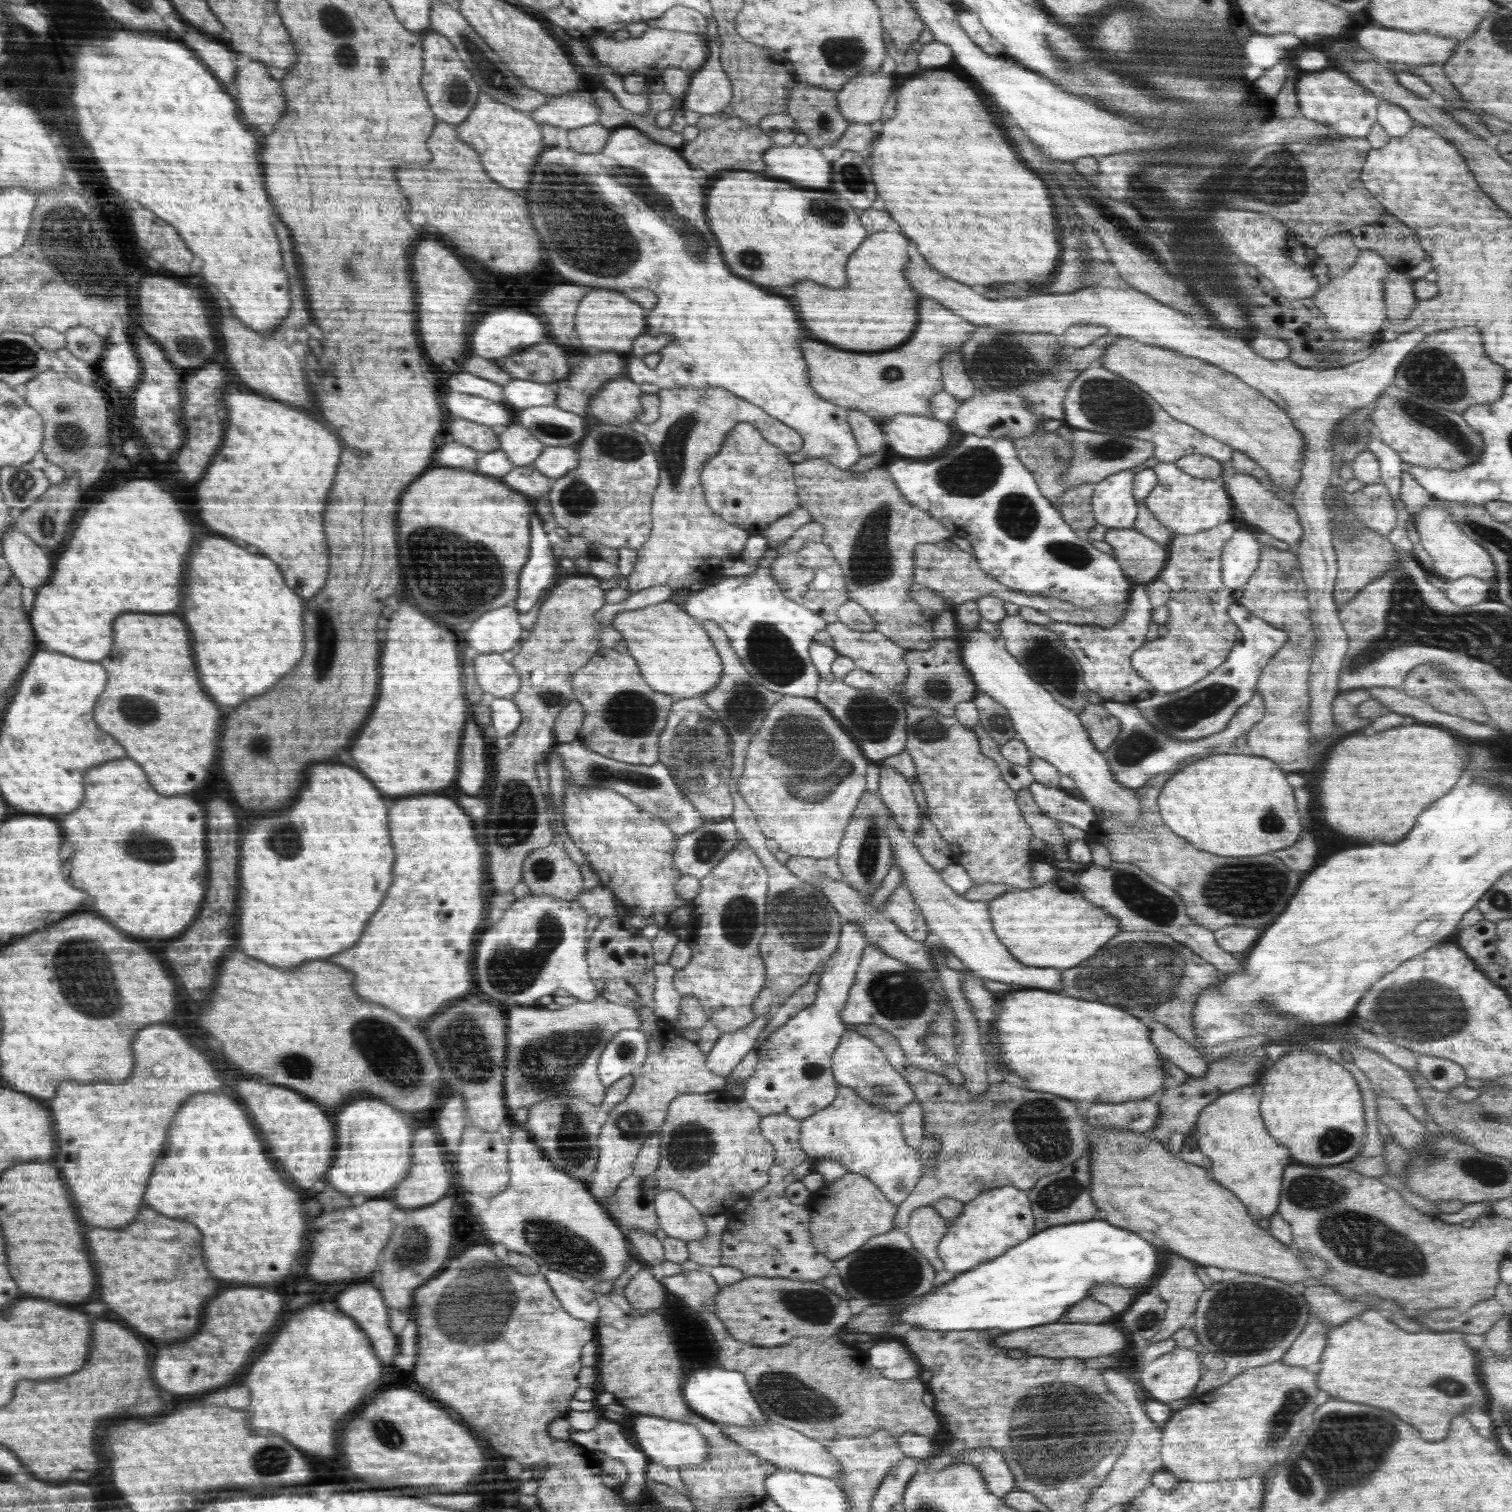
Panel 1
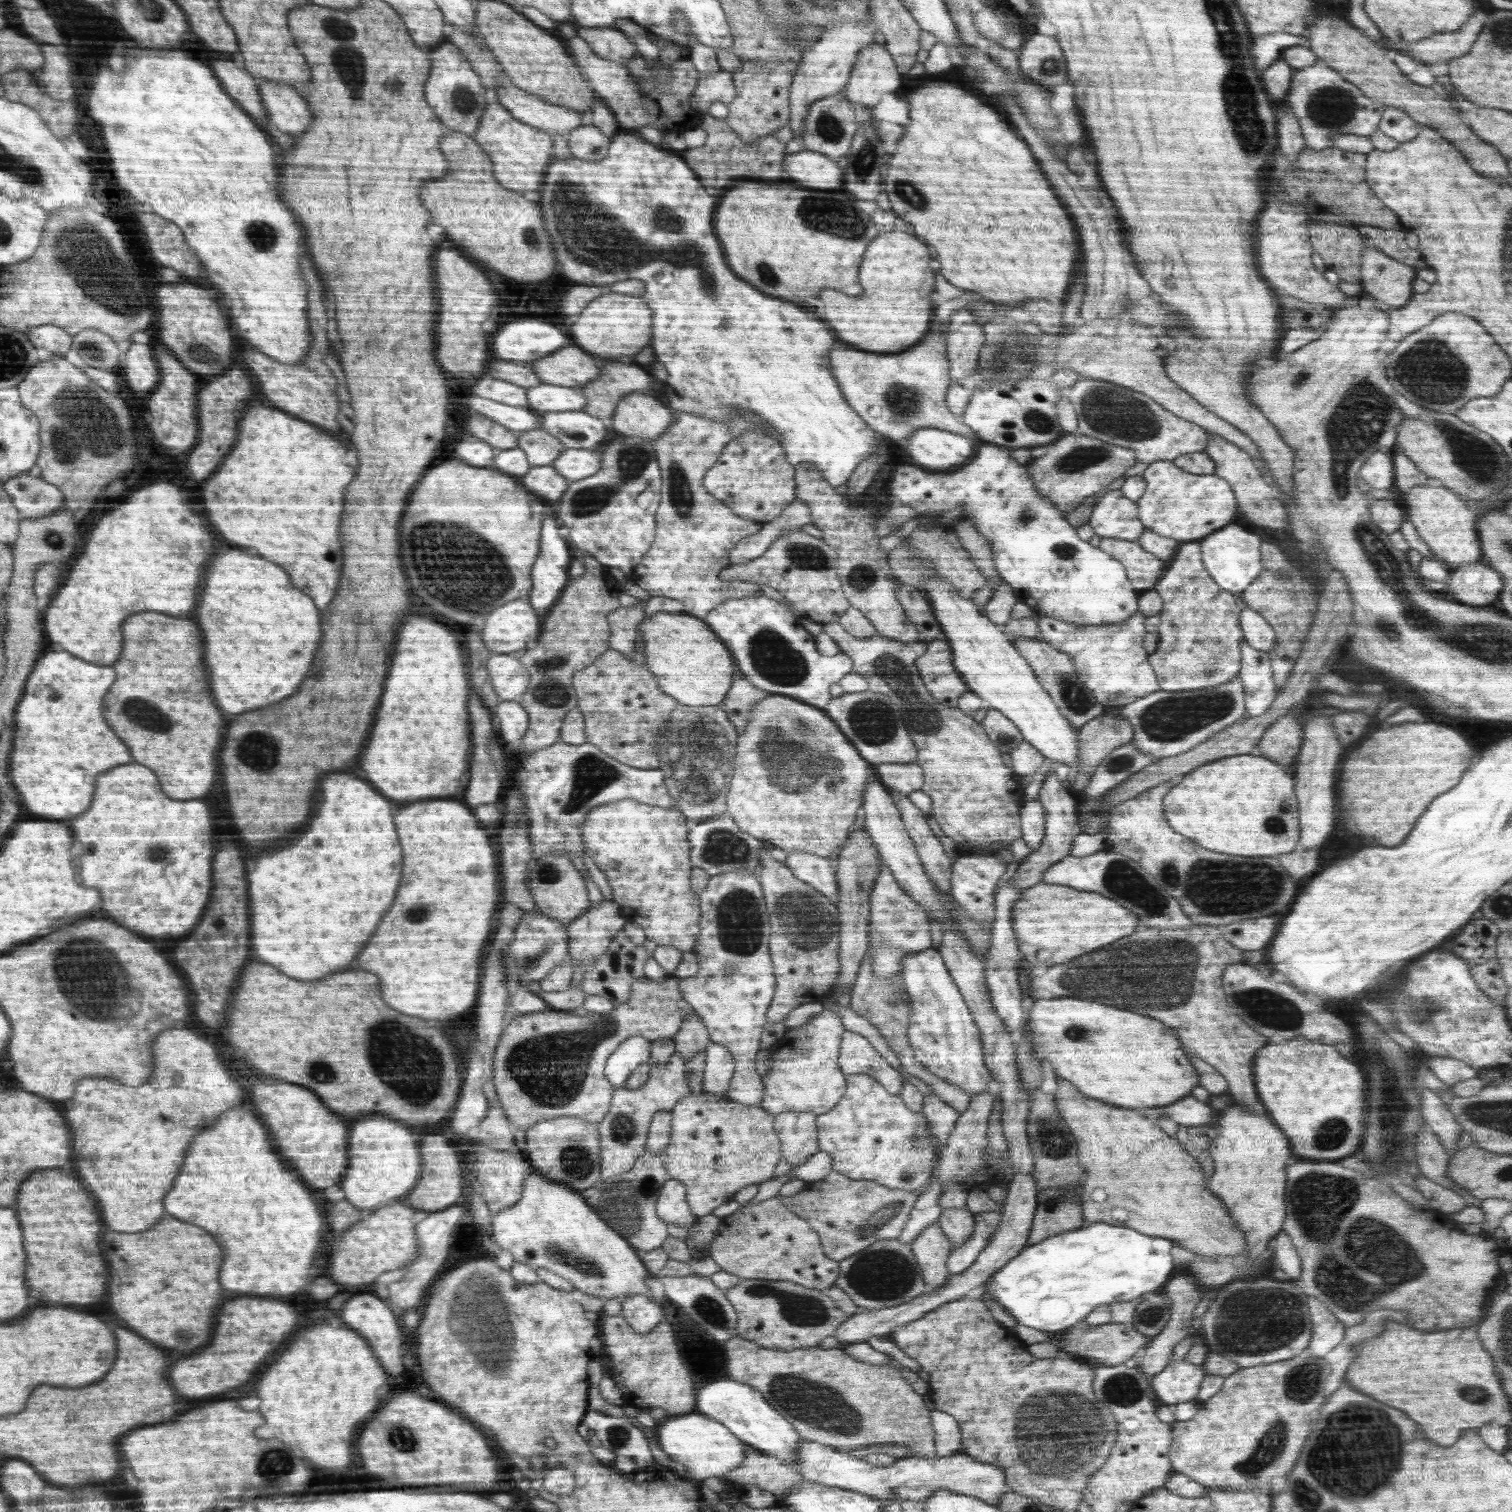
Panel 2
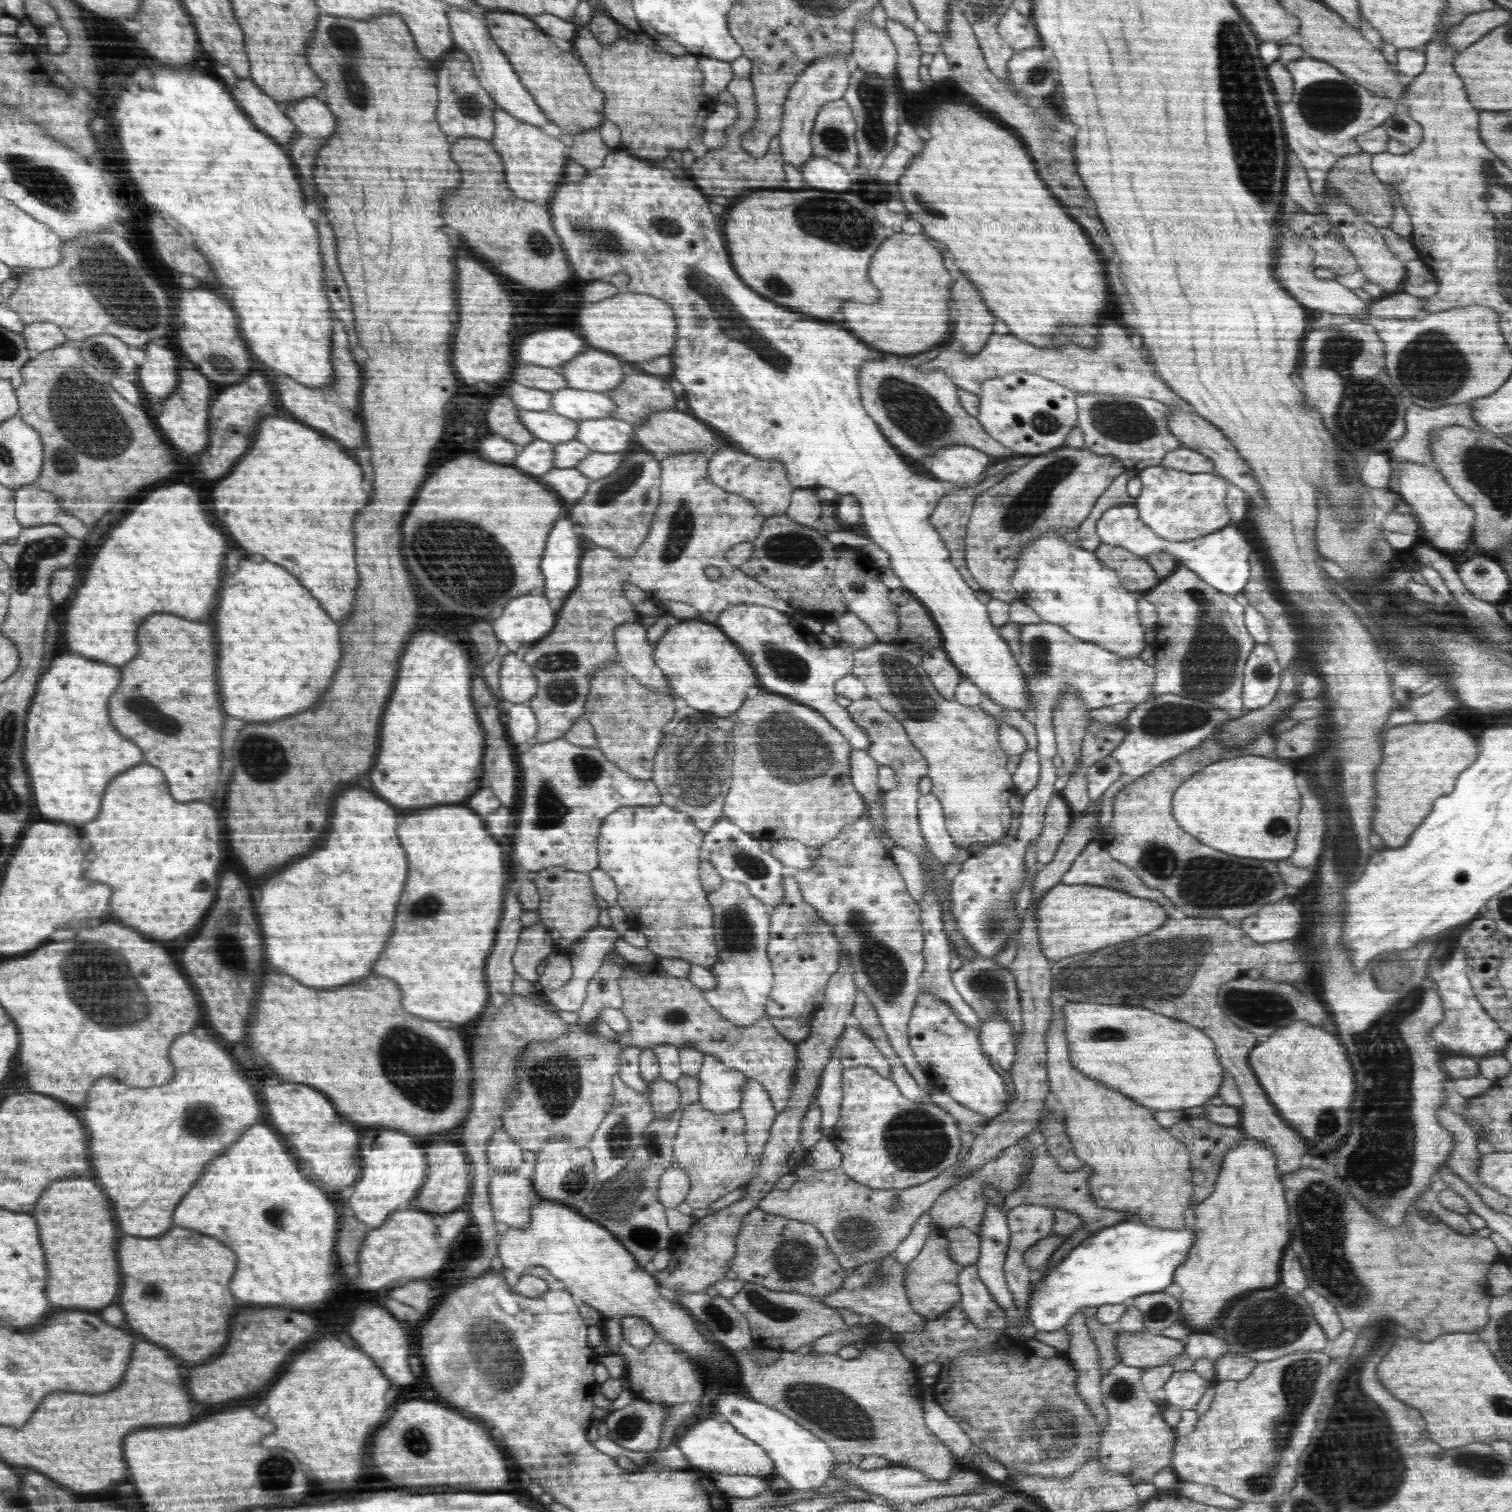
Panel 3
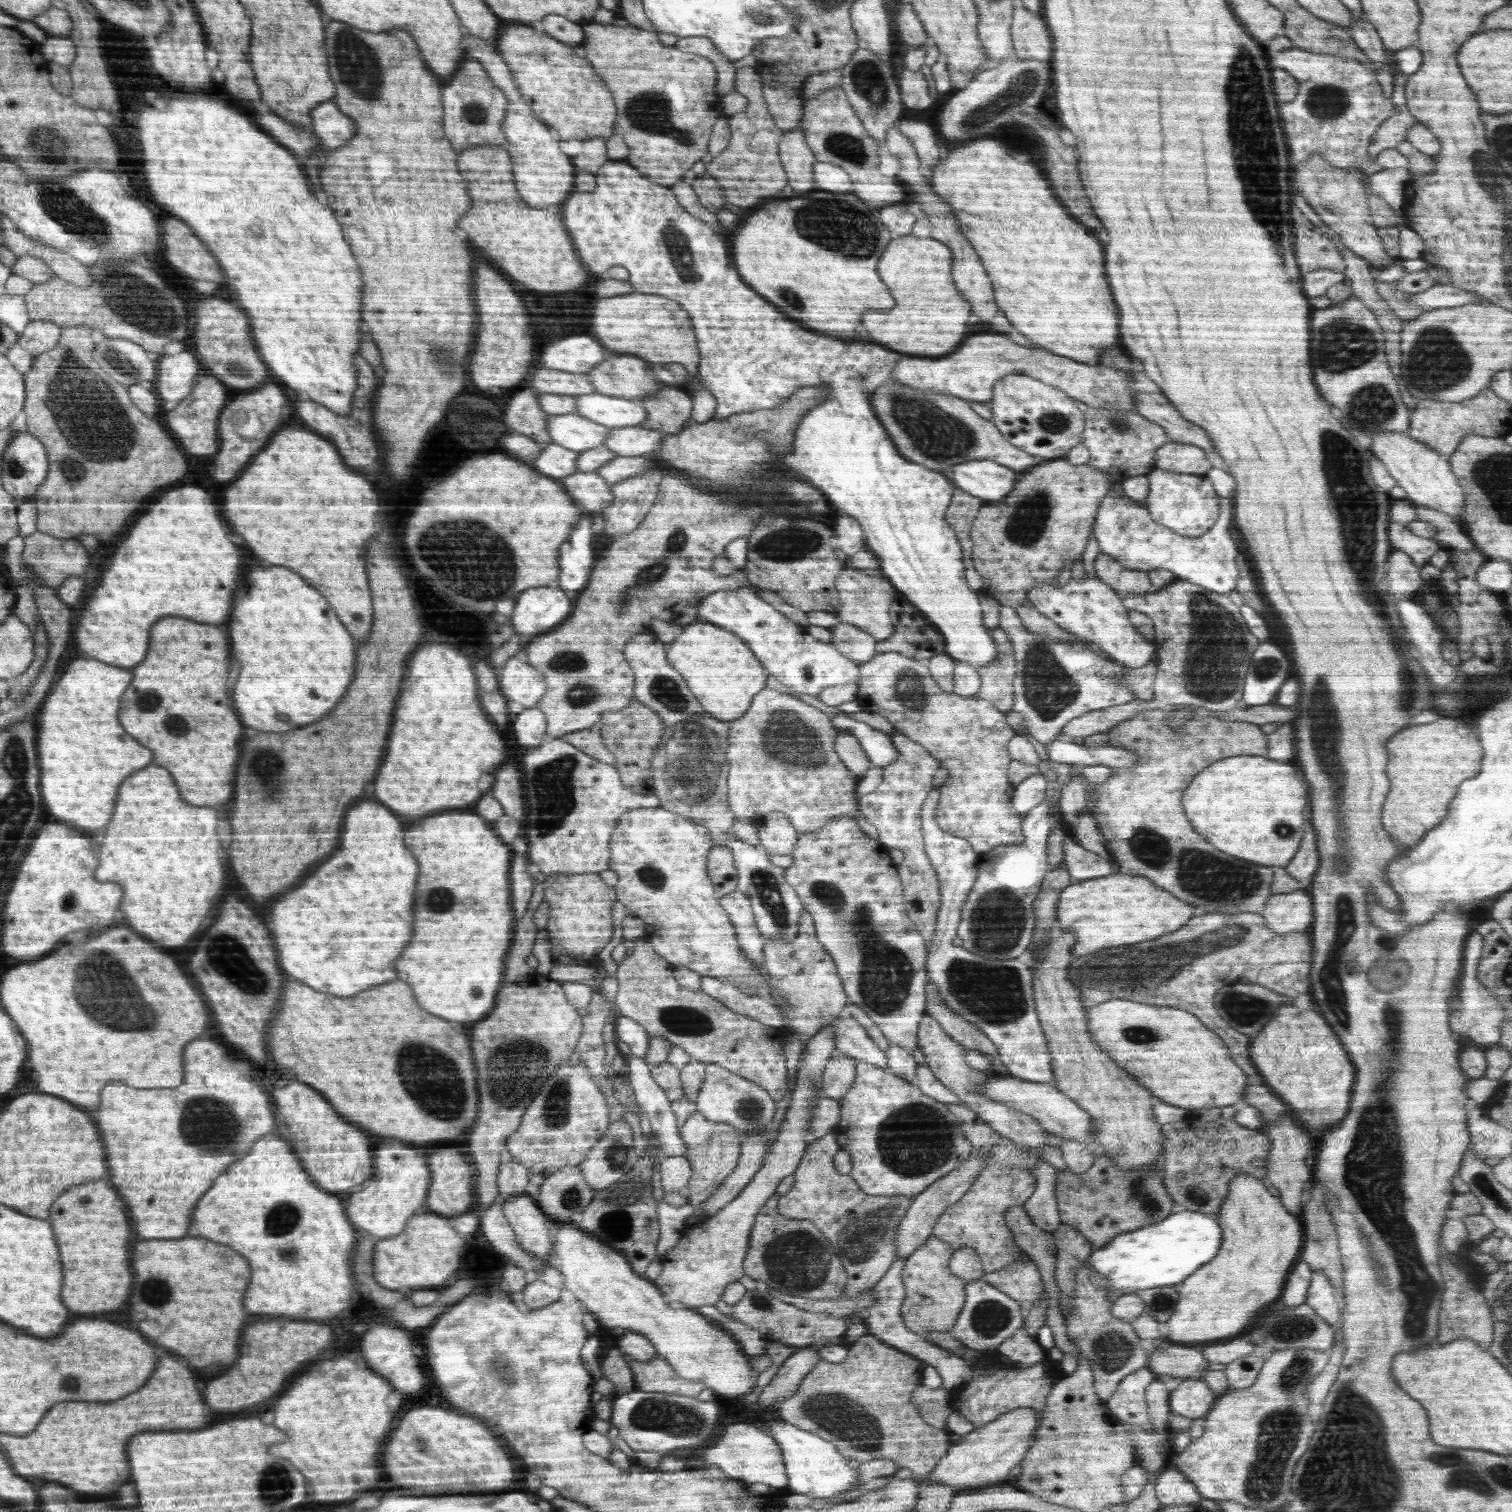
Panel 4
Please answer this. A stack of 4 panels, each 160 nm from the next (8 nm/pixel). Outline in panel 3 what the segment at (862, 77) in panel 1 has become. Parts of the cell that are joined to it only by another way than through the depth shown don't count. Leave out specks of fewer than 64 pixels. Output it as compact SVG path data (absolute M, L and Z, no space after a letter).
M870 17L859 18L853 52L848 56L865 72L873 72L882 78L894 76L896 50L885 29L874 27Z

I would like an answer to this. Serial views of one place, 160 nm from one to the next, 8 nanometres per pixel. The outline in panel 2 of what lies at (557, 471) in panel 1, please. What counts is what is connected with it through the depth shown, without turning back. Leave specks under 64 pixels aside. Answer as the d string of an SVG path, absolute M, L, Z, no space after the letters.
M564 449L564 452L552 462L552 466L570 481L577 481L592 477L602 470L602 456L600 449Z

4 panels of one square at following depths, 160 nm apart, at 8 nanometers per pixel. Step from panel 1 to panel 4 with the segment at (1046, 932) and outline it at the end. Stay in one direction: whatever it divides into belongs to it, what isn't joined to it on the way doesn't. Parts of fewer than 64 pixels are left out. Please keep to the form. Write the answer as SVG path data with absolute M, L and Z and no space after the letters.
M1114 872L1108 876L1086 879L1080 882L1072 882L1064 890L1061 890L1061 898L1056 909L1056 924L1065 932L1076 934L1076 946L1072 950L1072 956L1092 954L1100 948L1108 946L1120 946L1120 944L1136 944L1144 940L1158 938L1162 934L1170 934L1184 926L1192 918L1193 906L1176 900L1172 894L1162 890L1158 885L1150 882L1149 878Z

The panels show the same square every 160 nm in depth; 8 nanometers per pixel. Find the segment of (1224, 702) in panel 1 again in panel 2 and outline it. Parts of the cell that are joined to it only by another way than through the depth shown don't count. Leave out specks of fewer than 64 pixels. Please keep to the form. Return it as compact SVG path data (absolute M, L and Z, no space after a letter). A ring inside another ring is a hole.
M1242 610L1240 613L1240 626L1242 626L1243 640L1254 650L1270 652L1277 642L1273 628L1254 610ZM1239 676L1212 688L1173 693L1158 690L1121 706L1119 713L1121 718L1132 724L1134 748L1157 760L1188 752L1248 716L1244 687Z

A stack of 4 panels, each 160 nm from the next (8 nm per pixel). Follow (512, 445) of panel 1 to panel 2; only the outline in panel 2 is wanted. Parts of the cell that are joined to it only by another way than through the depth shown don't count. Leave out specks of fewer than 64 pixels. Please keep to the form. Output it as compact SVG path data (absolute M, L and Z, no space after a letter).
M542 429L520 431L517 447L524 451L532 467L551 465L566 449L559 440Z

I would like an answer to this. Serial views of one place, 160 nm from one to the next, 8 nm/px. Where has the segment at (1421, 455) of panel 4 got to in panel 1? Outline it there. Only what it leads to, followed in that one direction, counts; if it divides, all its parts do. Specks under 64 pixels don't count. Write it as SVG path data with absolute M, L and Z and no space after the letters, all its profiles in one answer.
M1434 500L1424 506L1422 513L1414 522L1415 529L1420 537L1419 543L1429 554L1429 558L1432 559L1434 572L1446 581L1456 580L1463 576L1475 576L1488 584L1494 584L1496 569L1490 553L1484 550L1483 545L1470 540L1457 526L1457 523L1453 522L1451 516L1440 501Z

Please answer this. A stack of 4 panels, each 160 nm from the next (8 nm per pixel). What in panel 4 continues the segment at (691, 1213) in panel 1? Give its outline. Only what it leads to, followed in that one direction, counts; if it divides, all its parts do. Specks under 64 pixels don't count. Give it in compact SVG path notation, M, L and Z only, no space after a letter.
M667 1156L661 1159L659 1171L665 1192L685 1192L688 1179L692 1176L692 1167L685 1156Z

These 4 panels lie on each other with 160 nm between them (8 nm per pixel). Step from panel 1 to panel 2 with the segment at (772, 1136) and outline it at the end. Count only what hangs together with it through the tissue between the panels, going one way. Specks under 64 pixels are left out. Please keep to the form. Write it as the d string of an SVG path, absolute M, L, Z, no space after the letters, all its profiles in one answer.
M792 1110L774 1117L774 1127L781 1141L782 1158L786 1162L793 1166L804 1164L819 1150L818 1115Z

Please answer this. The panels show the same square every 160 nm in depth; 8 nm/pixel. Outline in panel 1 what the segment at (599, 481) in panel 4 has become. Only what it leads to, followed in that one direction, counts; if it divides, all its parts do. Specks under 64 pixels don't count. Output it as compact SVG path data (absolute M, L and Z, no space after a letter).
M533 463L514 467L503 479L514 490L532 497L546 496L556 482L555 478L544 476Z

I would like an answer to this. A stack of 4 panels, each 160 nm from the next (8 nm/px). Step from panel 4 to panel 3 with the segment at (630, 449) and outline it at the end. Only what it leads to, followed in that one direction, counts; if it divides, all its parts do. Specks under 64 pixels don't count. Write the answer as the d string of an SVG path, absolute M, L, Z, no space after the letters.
M593 418L577 421L575 439L594 452L626 452L634 442L634 425L628 421L608 418Z

